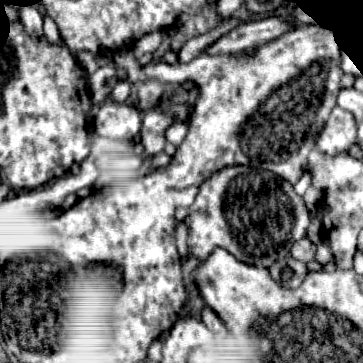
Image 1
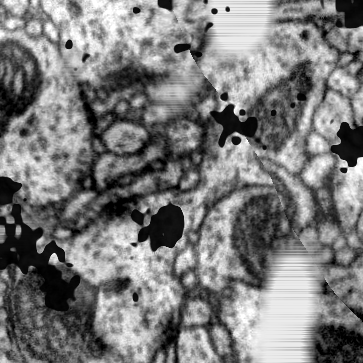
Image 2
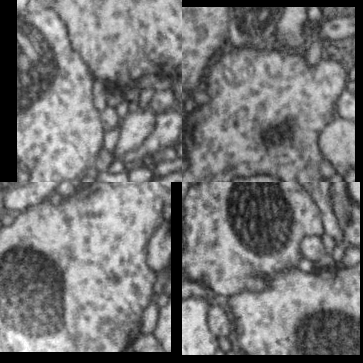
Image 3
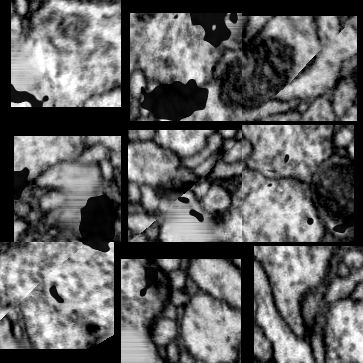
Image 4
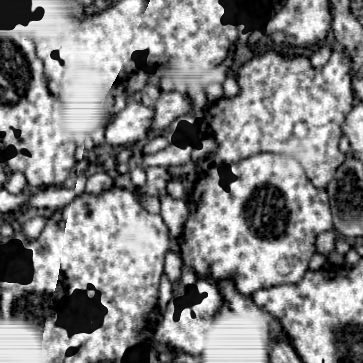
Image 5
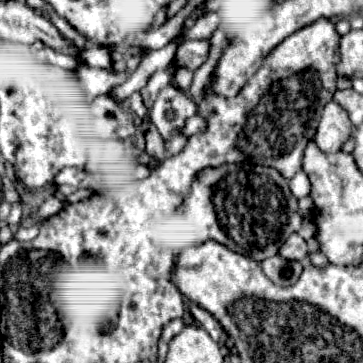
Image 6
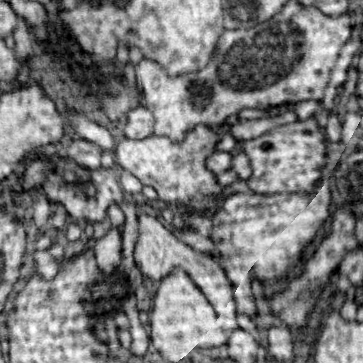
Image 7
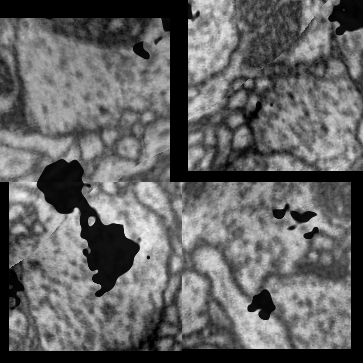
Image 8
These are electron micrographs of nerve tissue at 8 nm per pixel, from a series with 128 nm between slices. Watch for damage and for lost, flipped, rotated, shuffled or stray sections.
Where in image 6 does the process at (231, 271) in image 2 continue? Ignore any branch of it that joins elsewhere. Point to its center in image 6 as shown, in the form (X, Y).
(248, 207)

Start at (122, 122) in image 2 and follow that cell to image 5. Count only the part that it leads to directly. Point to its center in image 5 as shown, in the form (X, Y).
(134, 124)

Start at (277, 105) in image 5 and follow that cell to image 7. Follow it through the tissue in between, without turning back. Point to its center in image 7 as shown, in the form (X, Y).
(288, 158)

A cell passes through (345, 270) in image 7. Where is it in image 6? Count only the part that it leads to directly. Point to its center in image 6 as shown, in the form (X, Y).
(295, 249)

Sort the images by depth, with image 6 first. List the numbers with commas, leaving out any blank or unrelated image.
6, 1, 2, 3, 5, 8, 4, 7

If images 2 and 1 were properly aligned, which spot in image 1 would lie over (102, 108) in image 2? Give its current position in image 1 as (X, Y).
(100, 90)

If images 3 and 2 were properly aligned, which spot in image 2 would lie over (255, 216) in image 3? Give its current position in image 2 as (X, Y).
(267, 242)

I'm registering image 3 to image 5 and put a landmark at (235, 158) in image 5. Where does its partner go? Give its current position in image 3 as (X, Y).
(224, 178)

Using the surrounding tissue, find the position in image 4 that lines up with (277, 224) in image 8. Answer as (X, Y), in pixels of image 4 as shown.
(282, 236)

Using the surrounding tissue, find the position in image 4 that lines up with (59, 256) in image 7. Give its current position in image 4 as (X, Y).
(34, 246)

